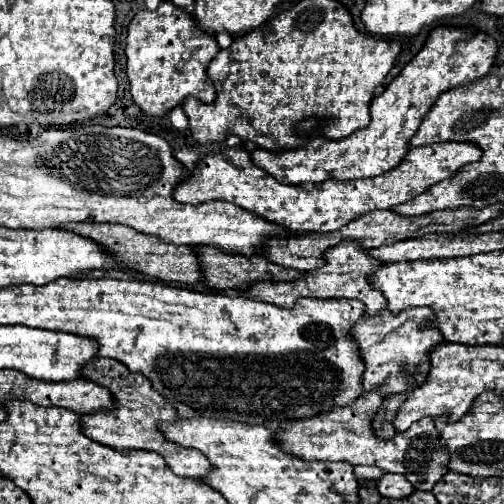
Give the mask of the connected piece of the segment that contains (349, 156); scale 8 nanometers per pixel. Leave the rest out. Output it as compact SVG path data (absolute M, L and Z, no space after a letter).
M437 26L421 52L391 80L391 84L373 98L369 112L371 124L353 132L343 140L325 140L317 134L305 144L305 148L285 150L285 152L269 152L263 148L255 148L251 152L253 164L263 168L275 180L283 184L317 184L325 180L353 180L353 178L371 178L385 174L387 170L401 164L405 154L409 152L409 142L415 136L419 124L435 104L435 100L451 88L469 86L475 80L489 74L497 52L497 44L491 36L465 28L447 28Z

